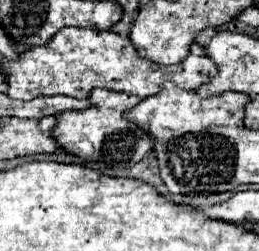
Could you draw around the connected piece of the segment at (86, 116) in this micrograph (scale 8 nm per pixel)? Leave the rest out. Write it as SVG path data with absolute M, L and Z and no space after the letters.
M93 89L89 93L89 107L83 111L69 111L69 113L57 113L57 125L53 129L53 139L63 147L67 153L93 163L95 169L101 169L103 173L117 175L127 169L131 169L137 161L141 161L147 151L151 151L153 141L139 129L135 123L127 121L123 117L123 111L137 105L137 97L127 93L115 93L107 89Z

